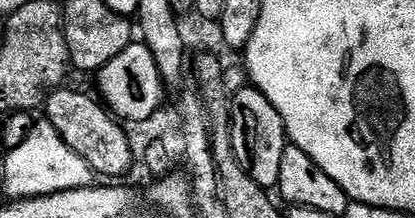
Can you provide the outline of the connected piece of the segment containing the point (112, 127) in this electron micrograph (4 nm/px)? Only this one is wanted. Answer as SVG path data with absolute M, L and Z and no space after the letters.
M60 87L47 98L45 120L56 128L57 134L61 135L61 139L73 152L81 155L81 159L85 159L85 163L89 163L92 174L99 176L100 173L103 176L100 178L103 179L119 179L115 177L125 176L130 171L131 164L135 161L135 153L131 150L131 141L127 138L126 131L122 129L124 126L94 96L91 98L89 94L82 93L79 89L67 88Z

